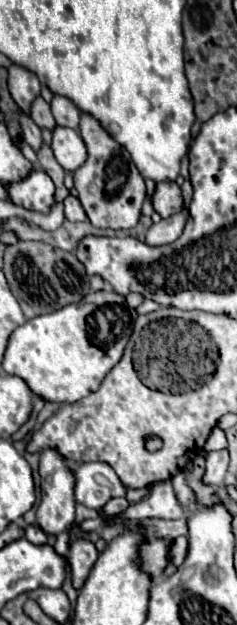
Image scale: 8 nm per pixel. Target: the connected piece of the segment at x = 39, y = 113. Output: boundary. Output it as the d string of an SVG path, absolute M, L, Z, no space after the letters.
M38 96L32 104L32 110L30 110L30 118L36 122L38 128L48 128L48 130L54 130L56 128L56 120L52 118L52 112L50 112L50 104L44 102L42 96Z

